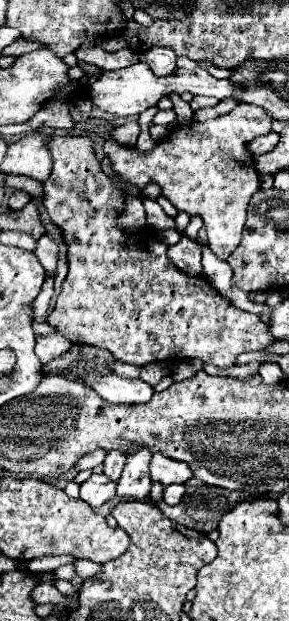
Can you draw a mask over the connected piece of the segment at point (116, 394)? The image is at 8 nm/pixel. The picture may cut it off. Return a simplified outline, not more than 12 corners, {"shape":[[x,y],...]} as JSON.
{"shape":[[58,373],[80,381],[114,405],[142,405],[154,389],[142,379],[124,379],[114,373],[100,381]]}

